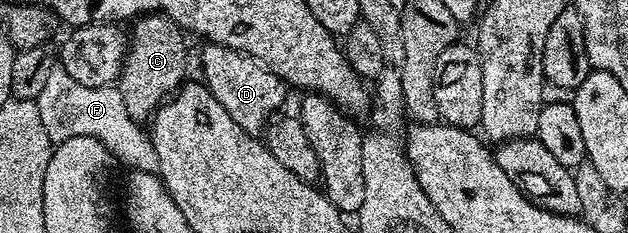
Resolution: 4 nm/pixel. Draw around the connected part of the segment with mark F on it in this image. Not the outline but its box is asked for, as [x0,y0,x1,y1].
[36,67,159,173]

